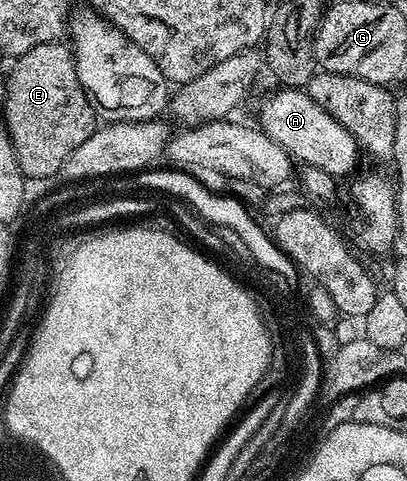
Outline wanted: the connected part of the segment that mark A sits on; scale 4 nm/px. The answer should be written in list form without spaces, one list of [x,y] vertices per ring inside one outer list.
[[[280,87],[277,90],[277,93],[270,94],[260,105],[259,128],[270,135],[274,143],[285,149],[293,162],[320,167],[337,179],[343,179],[347,173],[355,174],[362,150],[354,135],[350,135],[350,131],[346,131],[346,127],[342,127],[334,115],[322,111],[322,107],[318,107],[318,103],[314,103],[314,99],[310,99],[303,88]]]

